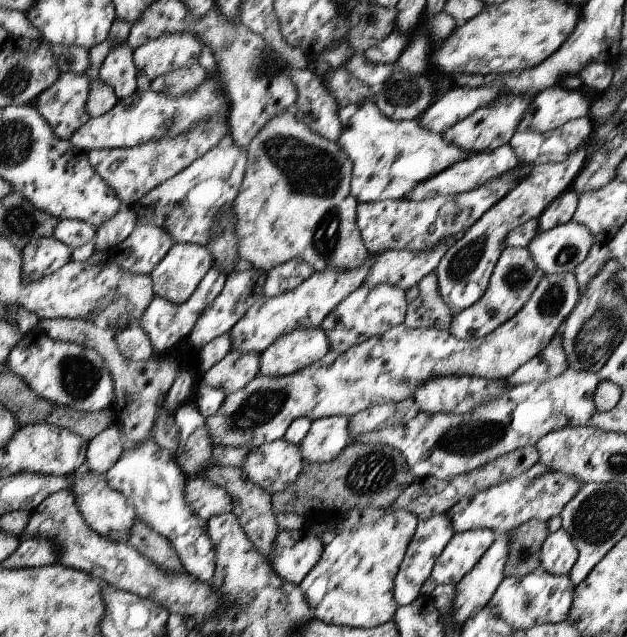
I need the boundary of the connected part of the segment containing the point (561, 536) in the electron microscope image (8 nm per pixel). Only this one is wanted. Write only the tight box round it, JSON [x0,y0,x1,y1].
[540,527,578,576]

